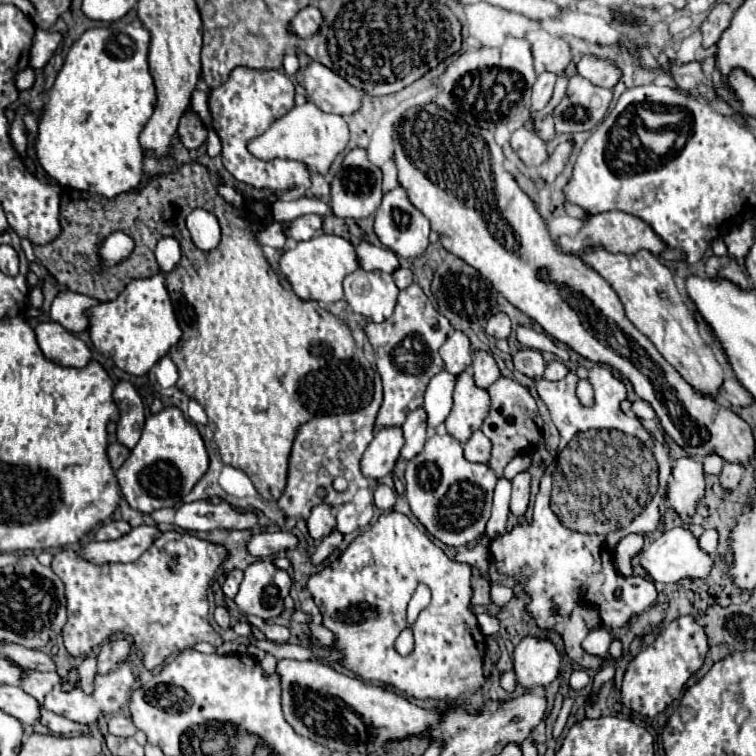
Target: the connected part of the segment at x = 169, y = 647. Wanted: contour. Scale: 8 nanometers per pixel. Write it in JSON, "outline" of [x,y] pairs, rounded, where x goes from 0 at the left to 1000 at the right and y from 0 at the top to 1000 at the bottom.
{"outline":[[[224,702],[216,705],[200,726],[194,726],[181,742],[176,745],[136,745],[128,747],[123,742],[112,742],[104,729],[99,726],[81,726],[73,731],[67,753],[73,761],[86,771],[86,787],[89,787],[89,824],[83,829],[83,845],[86,858],[97,869],[112,869],[120,866],[123,856],[142,848],[149,837],[173,840],[179,845],[179,853],[189,861],[189,877],[194,885],[205,885],[213,880],[226,864],[237,864],[247,856],[255,856],[258,851],[274,848],[284,856],[295,853],[295,845],[284,832],[276,827],[276,798],[274,798],[274,782],[276,771],[284,763],[287,750],[303,737],[300,726],[290,718],[279,718],[271,713],[263,713],[250,705],[234,705]]]}

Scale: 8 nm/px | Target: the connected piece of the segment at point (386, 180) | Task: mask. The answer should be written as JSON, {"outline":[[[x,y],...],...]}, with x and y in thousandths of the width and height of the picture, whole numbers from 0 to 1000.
{"outline":[[[515,210],[515,213],[504,221],[504,226],[507,226],[507,253],[512,255],[512,253],[517,253],[517,250],[522,250],[522,247],[528,245],[528,239],[525,239],[525,221],[522,221],[522,213]]]}

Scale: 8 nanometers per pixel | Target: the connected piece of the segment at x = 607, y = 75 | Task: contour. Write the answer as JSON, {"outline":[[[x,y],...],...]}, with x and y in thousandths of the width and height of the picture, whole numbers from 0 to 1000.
{"outline":[[[784,73],[769,75],[769,81],[763,83],[763,97],[769,102],[774,102],[776,107],[782,107],[784,112],[803,115],[803,118],[813,115],[813,110],[821,102],[821,94],[811,83],[792,78],[792,75],[784,75]]]}

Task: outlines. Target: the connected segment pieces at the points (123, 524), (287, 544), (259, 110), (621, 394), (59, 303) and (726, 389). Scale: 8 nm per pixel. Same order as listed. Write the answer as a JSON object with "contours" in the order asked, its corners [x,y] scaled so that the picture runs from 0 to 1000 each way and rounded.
{"contours":[[[[147,689],[147,692],[139,692],[136,697],[128,700],[126,713],[128,716],[149,716],[149,713],[168,708],[171,702],[173,702],[173,694],[168,689]]],[[[364,702],[364,705],[343,705],[343,708],[335,708],[329,721],[327,721],[327,729],[335,734],[335,737],[356,737],[356,734],[366,734],[369,729],[380,729],[380,726],[388,726],[396,721],[396,713],[393,708],[388,705],[380,705],[380,702]]],[[[313,89],[303,97],[303,104],[292,115],[279,120],[276,126],[276,147],[282,155],[279,165],[287,173],[295,192],[292,200],[295,218],[313,239],[335,245],[340,250],[358,250],[358,253],[380,253],[385,247],[398,250],[411,247],[411,226],[398,213],[382,213],[382,210],[345,213],[327,200],[327,189],[351,176],[382,144],[388,144],[388,110],[382,107],[382,102],[372,102],[369,94]]],[[[784,483],[779,488],[778,499],[779,507],[784,509],[784,522],[787,522],[787,534],[784,538],[774,538],[769,536],[769,530],[763,528],[761,522],[761,509],[763,509],[763,496],[761,493],[750,493],[742,504],[724,504],[724,501],[716,501],[716,504],[708,504],[710,509],[710,517],[713,517],[713,525],[721,530],[726,546],[729,546],[729,554],[734,560],[734,565],[739,567],[742,573],[742,586],[739,591],[747,591],[766,570],[776,570],[776,567],[816,567],[816,570],[824,570],[829,575],[837,575],[843,581],[848,581],[853,589],[861,591],[864,602],[866,602],[866,610],[870,615],[870,649],[866,655],[866,660],[858,664],[858,668],[853,671],[853,676],[837,687],[837,692],[832,694],[835,697],[835,705],[861,705],[869,700],[872,694],[872,687],[874,687],[874,679],[872,679],[872,663],[877,660],[877,655],[881,655],[882,651],[882,631],[885,631],[885,620],[888,620],[888,607],[885,607],[885,599],[882,594],[877,591],[877,586],[866,583],[848,562],[848,557],[843,552],[829,552],[824,544],[821,544],[820,533],[827,529],[829,525],[828,512],[820,501],[811,499],[811,493],[798,485],[798,483]]],[[[81,385],[70,401],[65,419],[73,427],[81,427],[94,440],[107,440],[118,433],[118,422],[112,419],[112,409],[128,403],[123,393],[112,393],[107,388],[97,385]]],[[[959,501],[954,509],[951,530],[962,530],[967,538],[985,538],[993,533],[993,525],[988,522],[988,517],[975,504]]]]}

